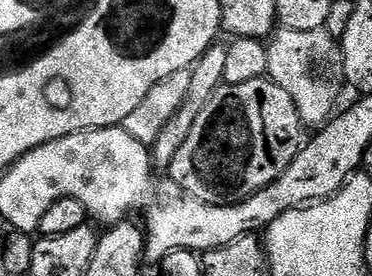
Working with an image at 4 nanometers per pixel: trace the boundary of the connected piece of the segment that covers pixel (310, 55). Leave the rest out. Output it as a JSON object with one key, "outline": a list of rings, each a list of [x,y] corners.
{"outline":[[[278,27],[268,41],[267,76],[295,102],[304,127],[319,128],[332,118],[336,111],[335,104],[339,96],[338,86],[331,80],[321,76],[313,79],[313,63],[317,60],[317,46],[320,46],[323,58],[329,62],[337,56],[337,42],[325,30],[299,32],[298,29]]]}

